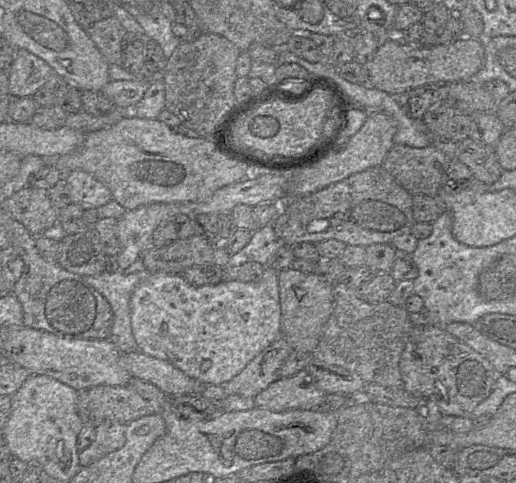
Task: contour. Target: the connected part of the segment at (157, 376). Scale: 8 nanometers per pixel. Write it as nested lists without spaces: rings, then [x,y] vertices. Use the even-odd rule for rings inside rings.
[[[141,351],[122,353],[119,364],[129,371],[133,377],[152,383],[168,396],[198,394],[200,386],[206,385],[200,384],[171,363],[149,356]]]

